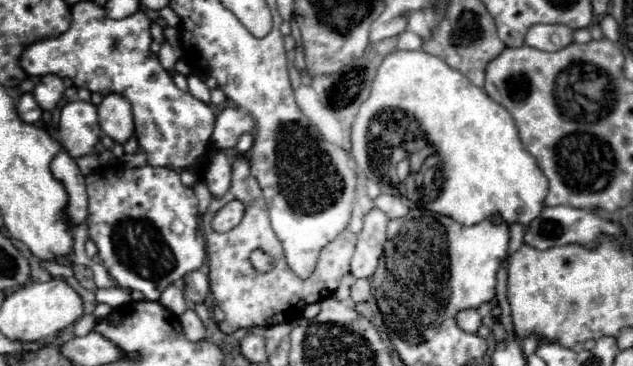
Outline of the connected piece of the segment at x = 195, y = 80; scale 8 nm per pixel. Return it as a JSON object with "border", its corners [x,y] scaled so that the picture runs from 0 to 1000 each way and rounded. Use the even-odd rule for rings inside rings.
{"border":[[[299,208],[295,219],[299,219],[299,251],[302,251],[311,273],[330,284],[330,279],[333,279],[333,246],[327,240],[327,230],[324,230],[314,208]]]}

